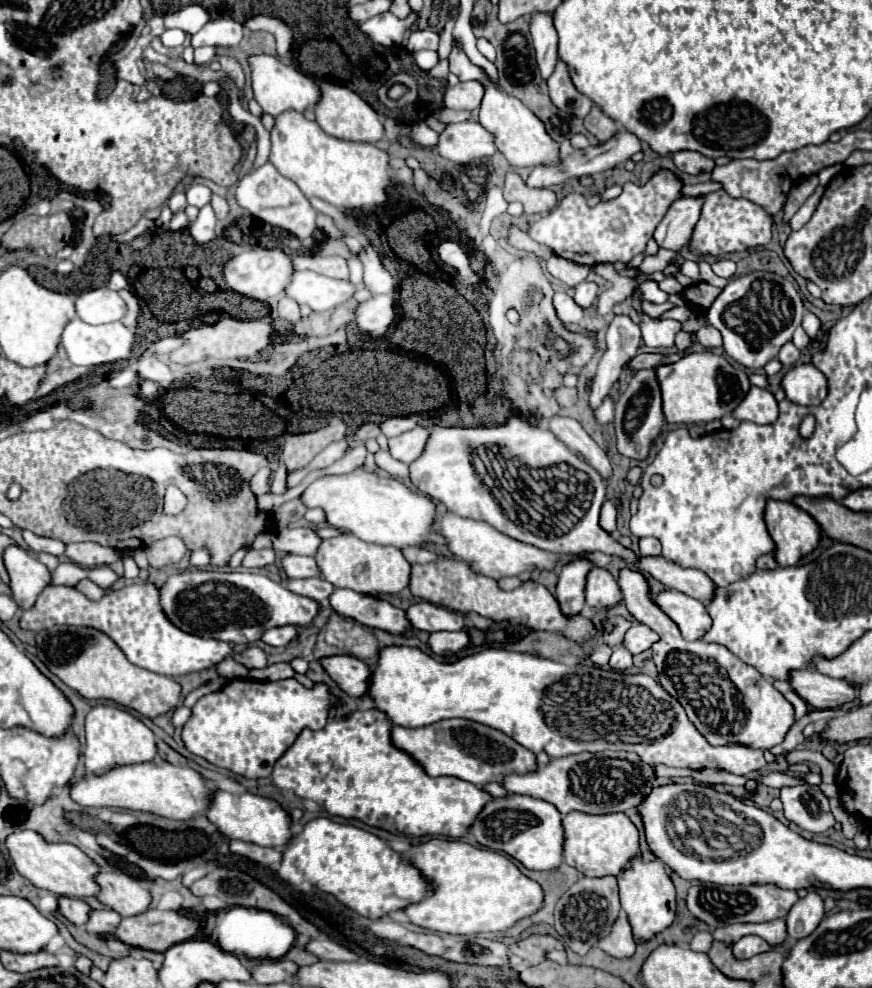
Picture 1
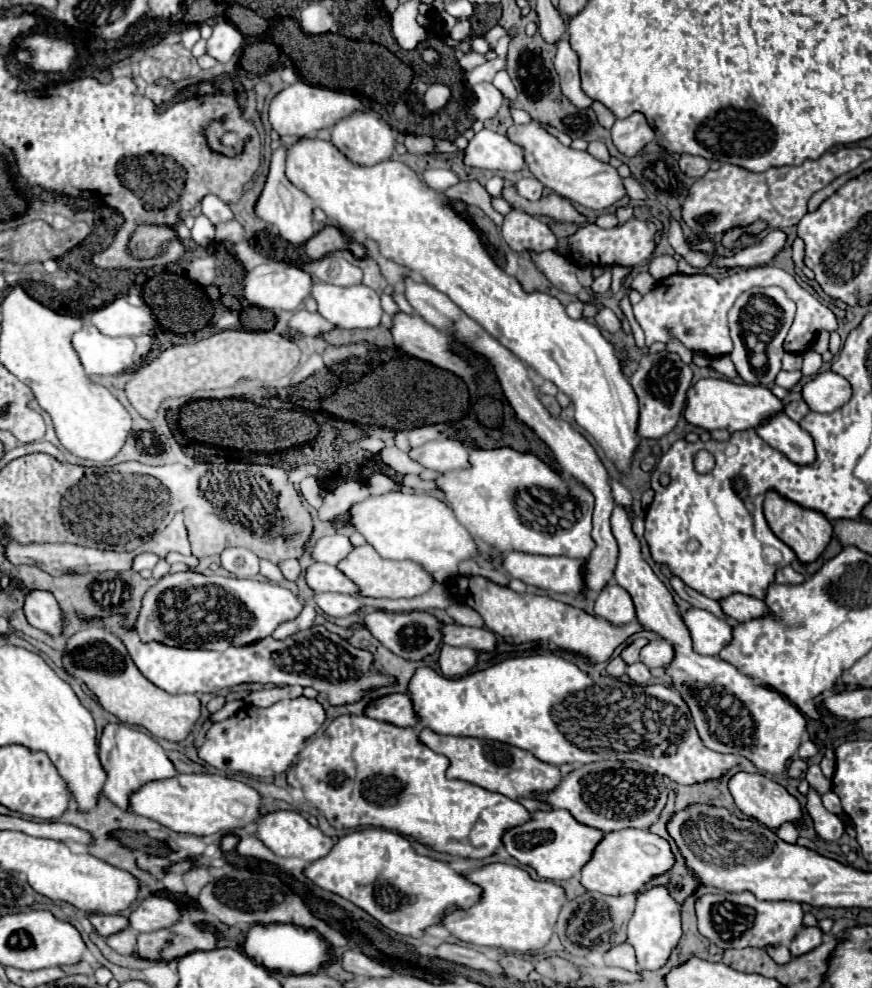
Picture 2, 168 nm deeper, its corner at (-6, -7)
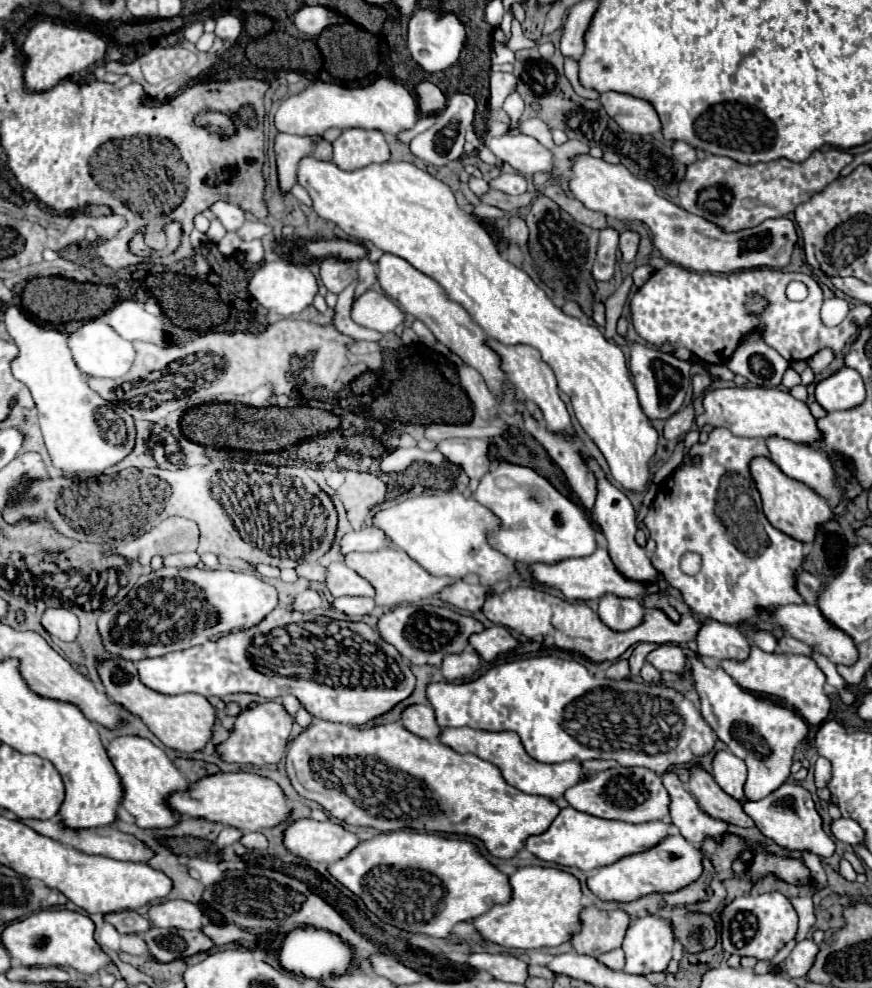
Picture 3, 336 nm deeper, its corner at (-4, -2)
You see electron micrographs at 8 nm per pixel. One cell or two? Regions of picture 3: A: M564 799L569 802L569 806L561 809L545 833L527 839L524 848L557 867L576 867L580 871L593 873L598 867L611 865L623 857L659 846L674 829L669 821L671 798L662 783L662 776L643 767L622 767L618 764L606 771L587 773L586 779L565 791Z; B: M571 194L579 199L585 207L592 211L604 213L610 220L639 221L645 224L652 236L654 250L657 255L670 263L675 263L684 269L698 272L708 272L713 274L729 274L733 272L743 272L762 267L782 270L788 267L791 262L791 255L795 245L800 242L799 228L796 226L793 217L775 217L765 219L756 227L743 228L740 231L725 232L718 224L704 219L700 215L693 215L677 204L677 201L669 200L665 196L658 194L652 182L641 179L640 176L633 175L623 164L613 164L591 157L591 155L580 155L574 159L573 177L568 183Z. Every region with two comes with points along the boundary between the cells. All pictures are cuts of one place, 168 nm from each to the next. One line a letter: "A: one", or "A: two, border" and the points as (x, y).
A: two, border (569, 806), (602, 818), (612, 818), (626, 822), (637, 823), (647, 820), (668, 819)
B: one

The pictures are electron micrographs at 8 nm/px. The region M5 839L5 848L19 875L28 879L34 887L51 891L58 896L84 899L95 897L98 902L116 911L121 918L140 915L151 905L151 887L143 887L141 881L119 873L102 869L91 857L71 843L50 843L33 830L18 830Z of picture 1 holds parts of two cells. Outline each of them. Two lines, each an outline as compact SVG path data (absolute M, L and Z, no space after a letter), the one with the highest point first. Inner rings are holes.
M18 830L5 839L5 848L19 875L34 887L51 891L58 896L84 899L95 897L100 891L96 877L102 868L71 843L50 843L33 830Z
M102 869L97 874L96 880L100 885L96 896L98 902L119 913L121 918L148 911L152 901L151 887L145 889L141 881L119 871L109 871L110 869Z

